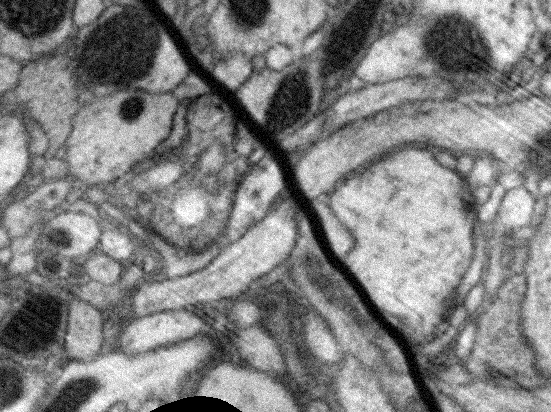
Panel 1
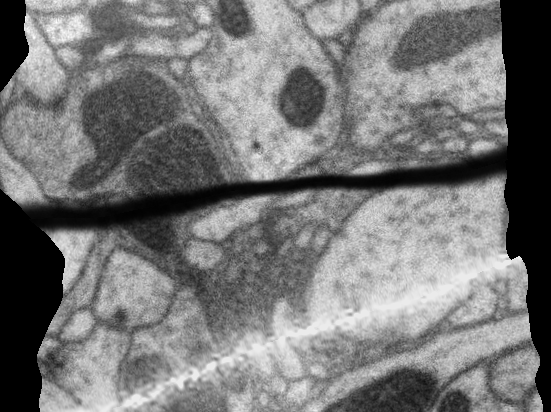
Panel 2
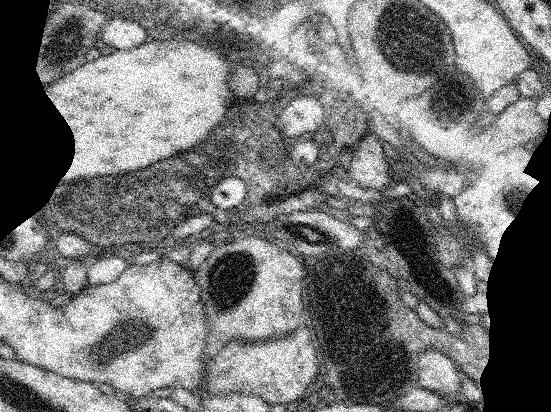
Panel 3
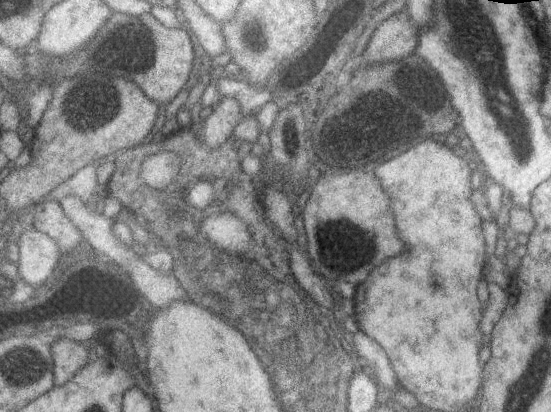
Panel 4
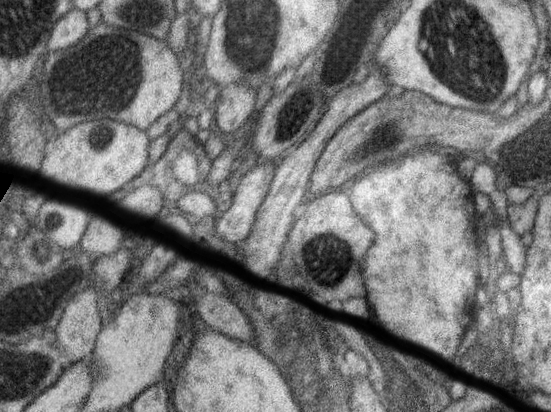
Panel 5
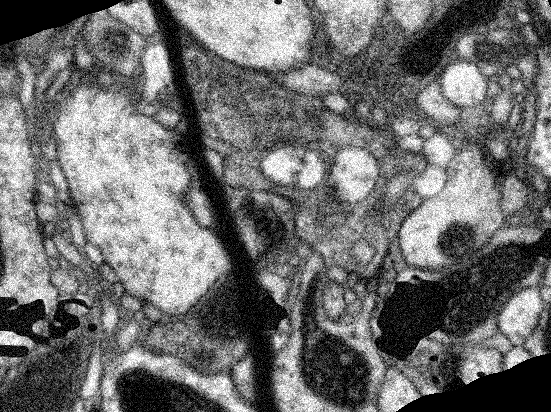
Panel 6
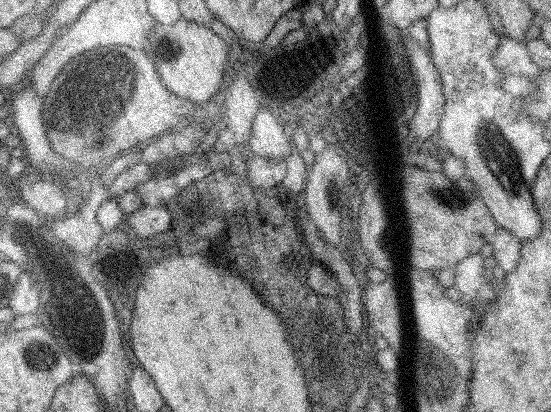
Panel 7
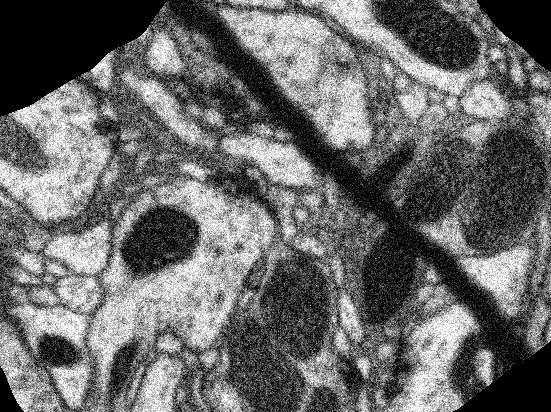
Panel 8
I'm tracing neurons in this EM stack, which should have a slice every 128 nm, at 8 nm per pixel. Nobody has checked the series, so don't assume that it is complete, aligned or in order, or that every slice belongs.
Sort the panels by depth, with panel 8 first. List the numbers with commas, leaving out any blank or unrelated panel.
8, 2, 7, 3, 4, 6, 5, 1

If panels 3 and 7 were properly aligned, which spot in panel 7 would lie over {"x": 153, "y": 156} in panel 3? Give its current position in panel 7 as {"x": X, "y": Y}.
{"x": 269, "y": 342}

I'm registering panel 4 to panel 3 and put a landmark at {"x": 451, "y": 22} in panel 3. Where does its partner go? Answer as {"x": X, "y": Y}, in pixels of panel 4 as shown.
{"x": 62, "y": 63}

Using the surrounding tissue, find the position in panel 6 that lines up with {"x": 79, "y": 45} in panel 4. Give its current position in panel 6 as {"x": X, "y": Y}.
{"x": 501, "y": 292}

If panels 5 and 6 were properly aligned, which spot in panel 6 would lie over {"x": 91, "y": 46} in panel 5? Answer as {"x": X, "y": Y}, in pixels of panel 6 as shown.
{"x": 490, "y": 310}

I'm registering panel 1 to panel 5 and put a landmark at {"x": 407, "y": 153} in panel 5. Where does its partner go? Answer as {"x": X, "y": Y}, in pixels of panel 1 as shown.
{"x": 396, "y": 156}

